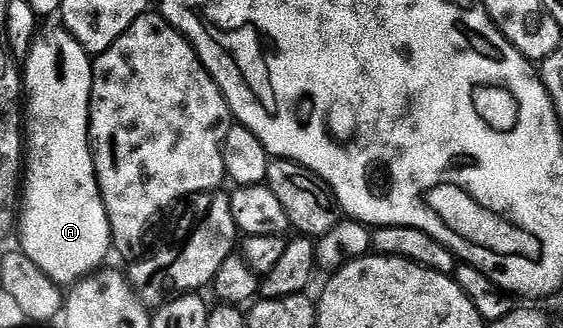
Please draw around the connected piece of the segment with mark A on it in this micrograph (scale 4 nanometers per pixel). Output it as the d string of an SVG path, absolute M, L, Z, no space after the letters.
M67 28L39 29L38 35L32 42L32 48L28 52L28 58L22 68L22 84L26 89L26 171L22 176L22 219L18 224L18 236L20 232L19 247L32 261L42 269L55 284L72 286L84 279L85 276L97 271L105 263L108 252L113 251L112 231L106 214L106 206L100 197L100 183L96 177L96 162L92 159L92 142L90 139L90 113L92 110L92 60L90 53L70 35Z

